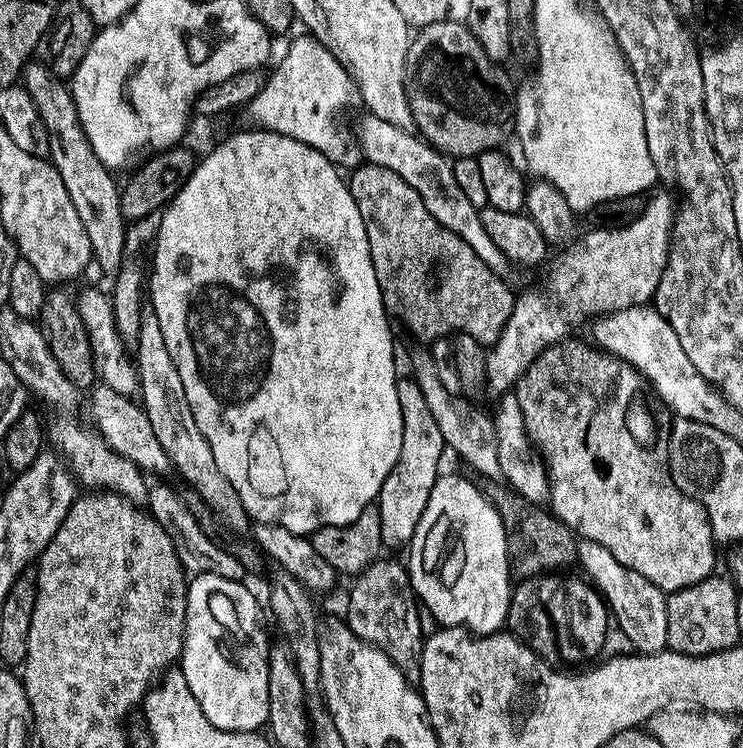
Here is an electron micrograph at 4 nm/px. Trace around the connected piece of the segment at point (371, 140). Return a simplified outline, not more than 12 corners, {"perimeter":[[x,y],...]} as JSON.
{"perimeter":[[369,114],[363,159],[394,170],[490,270],[507,273],[451,163],[415,131]]}

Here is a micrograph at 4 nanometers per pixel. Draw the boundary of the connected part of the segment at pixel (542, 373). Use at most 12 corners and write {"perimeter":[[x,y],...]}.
{"perimeter":[[574,339],[514,387],[552,515],[666,594],[713,575],[669,413]]}

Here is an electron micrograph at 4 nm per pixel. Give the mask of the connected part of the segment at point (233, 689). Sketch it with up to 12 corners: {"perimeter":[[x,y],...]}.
{"perimeter":[[188,580],[179,671],[223,732],[268,723],[270,639],[247,583]]}

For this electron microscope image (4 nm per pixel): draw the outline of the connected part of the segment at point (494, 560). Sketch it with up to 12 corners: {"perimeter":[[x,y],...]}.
{"perimeter":[[437,478],[407,552],[440,626],[505,627],[502,518],[477,485]]}

